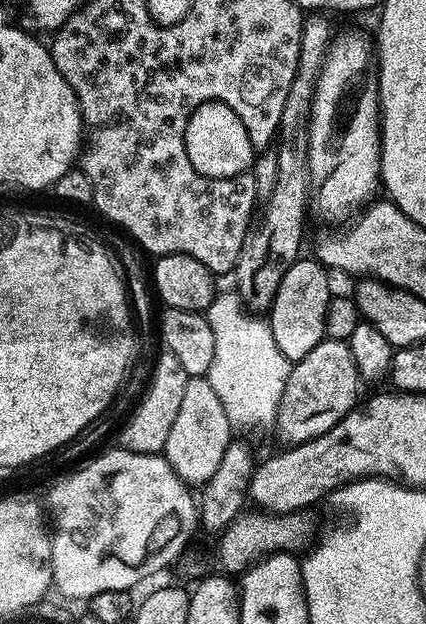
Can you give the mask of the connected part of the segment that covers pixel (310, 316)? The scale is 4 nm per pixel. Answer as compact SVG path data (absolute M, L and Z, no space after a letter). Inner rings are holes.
M296 260L284 271L284 279L280 279L280 287L268 310L272 339L276 339L276 347L284 351L291 363L304 359L304 355L326 337L326 312L332 296L331 274L321 261L309 260Z

